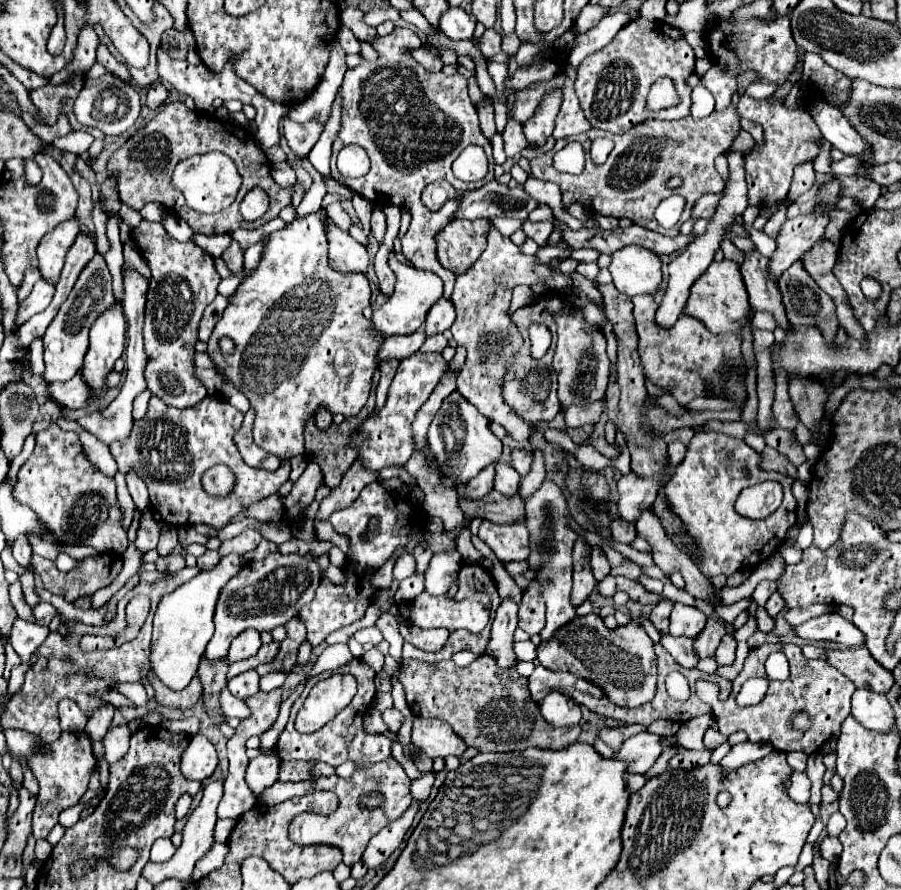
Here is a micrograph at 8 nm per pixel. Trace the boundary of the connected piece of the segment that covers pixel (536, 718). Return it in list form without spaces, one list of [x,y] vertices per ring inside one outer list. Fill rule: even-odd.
[[[489,655],[477,657],[467,667],[457,667],[453,661],[427,663],[403,661],[399,681],[405,687],[407,703],[413,715],[441,719],[465,741],[465,745],[479,749],[479,753],[523,751],[527,747],[561,749],[579,739],[581,727],[555,727],[543,721],[539,703],[531,701],[527,693],[527,677],[521,677],[515,667],[499,669]]]

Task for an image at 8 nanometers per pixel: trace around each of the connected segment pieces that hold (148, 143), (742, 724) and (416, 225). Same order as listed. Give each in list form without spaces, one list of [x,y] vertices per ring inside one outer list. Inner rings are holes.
[[[173,101],[173,103],[165,103],[161,107],[161,111],[137,133],[133,133],[107,161],[107,175],[111,177],[111,173],[119,173],[119,193],[121,193],[121,201],[131,205],[133,209],[141,209],[145,203],[149,201],[157,201],[161,205],[165,205],[165,209],[177,213],[179,217],[183,217],[189,227],[195,233],[203,233],[203,235],[219,235],[219,233],[233,233],[237,229],[257,229],[263,224],[279,217],[281,209],[291,205],[291,195],[293,195],[293,187],[279,187],[273,177],[271,177],[271,163],[265,157],[265,153],[259,149],[259,145],[255,145],[255,137],[251,131],[247,131],[245,127],[237,127],[233,123],[227,121],[217,121],[213,117],[201,115],[195,109],[189,109],[185,103],[181,101]],[[209,151],[221,151],[225,155],[229,155],[237,169],[239,175],[243,177],[243,185],[241,191],[237,195],[237,199],[233,201],[233,205],[229,205],[227,209],[223,209],[223,213],[217,215],[201,215],[195,213],[193,209],[187,209],[187,203],[183,201],[183,195],[179,191],[175,191],[171,187],[171,175],[173,169],[179,161],[197,155],[197,153],[209,153]],[[265,185],[265,191],[271,197],[271,207],[259,221],[247,223],[243,221],[243,217],[239,215],[239,203],[249,189]]]
[[[769,643],[761,645],[757,649],[751,649],[741,673],[733,681],[733,691],[727,701],[717,701],[713,703],[713,715],[719,725],[719,731],[729,737],[735,731],[745,731],[749,735],[749,741],[759,741],[759,743],[769,743],[777,751],[805,751],[807,755],[819,751],[833,735],[839,731],[841,721],[851,713],[851,691],[855,687],[839,673],[835,667],[831,667],[825,659],[807,659],[801,653],[799,645],[779,645],[779,643]],[[773,651],[783,651],[789,659],[789,679],[785,681],[773,681],[769,679],[769,689],[765,697],[757,705],[749,707],[739,707],[737,705],[737,693],[741,691],[741,685],[751,679],[751,677],[763,677],[767,679],[765,673],[765,659]],[[795,711],[807,711],[813,717],[813,725],[809,731],[801,733],[797,729],[791,729],[789,719]]]
[[[395,27],[393,33],[385,37],[377,35],[369,43],[377,51],[377,59],[361,59],[355,69],[347,69],[343,79],[343,125],[333,143],[331,173],[337,181],[345,183],[367,201],[379,205],[397,205],[413,215],[409,231],[401,237],[403,253],[417,269],[427,269],[439,275],[445,283],[445,297],[451,297],[455,275],[443,269],[435,257],[435,233],[439,233],[439,229],[453,219],[464,192],[477,189],[493,179],[495,161],[491,157],[491,143],[485,139],[479,127],[477,109],[467,95],[467,79],[461,75],[433,75],[421,65],[417,67],[417,63],[405,55],[405,49],[423,45],[411,29]],[[351,143],[363,147],[371,159],[369,173],[359,179],[347,179],[335,167],[337,153]],[[471,143],[485,147],[489,173],[477,183],[463,183],[453,175],[451,163]],[[439,179],[449,181],[456,189],[456,196],[439,211],[429,211],[421,201],[421,191],[425,185]]]

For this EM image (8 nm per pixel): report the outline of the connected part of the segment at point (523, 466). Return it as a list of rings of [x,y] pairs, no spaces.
[[[511,449],[511,465],[521,473],[525,475],[531,467],[531,461],[533,461],[533,455],[523,451],[523,449]]]

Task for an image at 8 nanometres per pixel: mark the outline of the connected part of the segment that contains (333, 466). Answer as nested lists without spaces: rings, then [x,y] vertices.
[[[379,371],[373,375],[373,391],[371,391],[371,397],[367,399],[365,407],[361,409],[361,413],[355,415],[355,417],[351,417],[351,419],[347,419],[347,421],[343,421],[341,425],[331,425],[327,431],[317,431],[315,421],[309,421],[309,423],[307,423],[307,429],[305,429],[307,457],[309,457],[311,461],[315,461],[315,463],[323,469],[325,483],[327,483],[329,487],[337,487],[339,481],[343,479],[345,471],[347,471],[347,469],[353,465],[353,461],[355,461],[355,449],[349,447],[349,435],[359,427],[359,423],[363,423],[363,421],[373,413],[373,409],[375,409],[375,387],[377,387],[377,385],[379,385]]]

